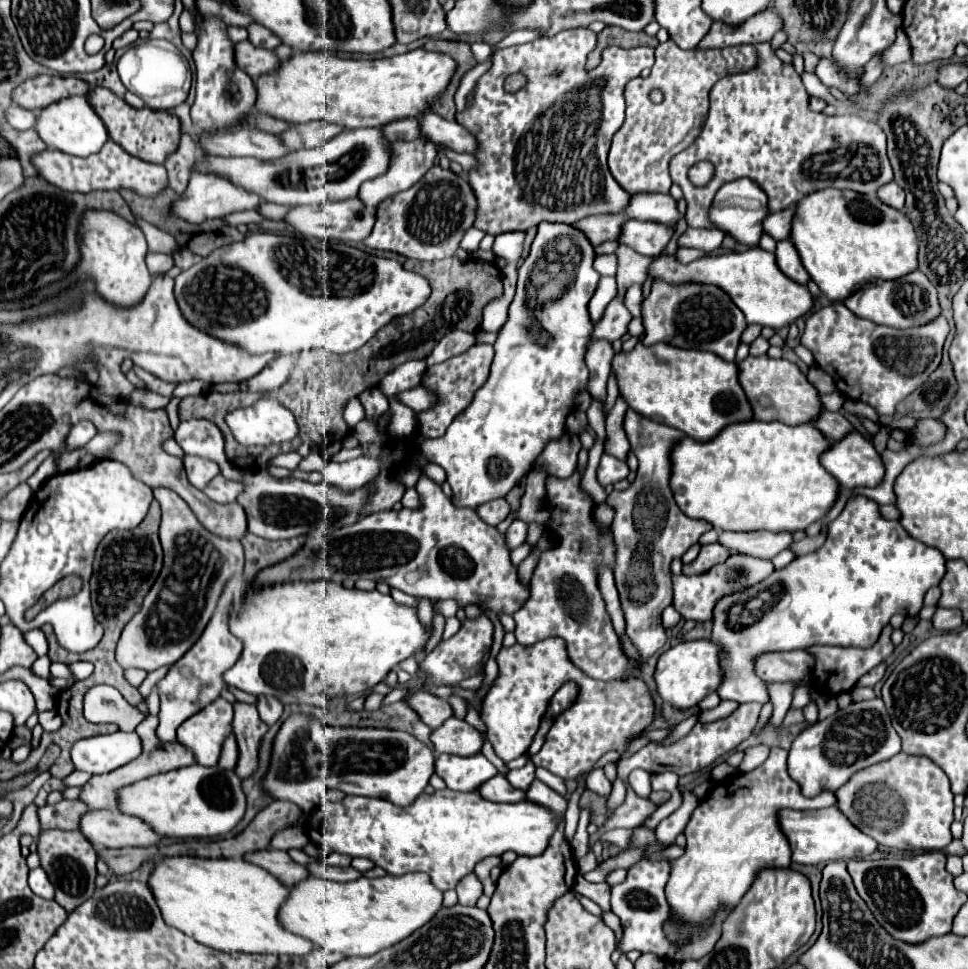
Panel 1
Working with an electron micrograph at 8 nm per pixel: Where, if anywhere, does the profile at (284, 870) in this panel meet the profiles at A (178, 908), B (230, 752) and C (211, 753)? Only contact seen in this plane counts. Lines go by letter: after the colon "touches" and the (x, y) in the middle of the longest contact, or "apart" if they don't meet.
A: touches (268, 872)
B: apart
C: apart

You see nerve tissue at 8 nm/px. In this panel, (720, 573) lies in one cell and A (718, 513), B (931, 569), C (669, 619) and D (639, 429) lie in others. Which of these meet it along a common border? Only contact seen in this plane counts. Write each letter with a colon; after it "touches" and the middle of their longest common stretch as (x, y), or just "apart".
A: apart
B: touches (737, 589)
C: touches (677, 610)
D: touches (671, 587)

